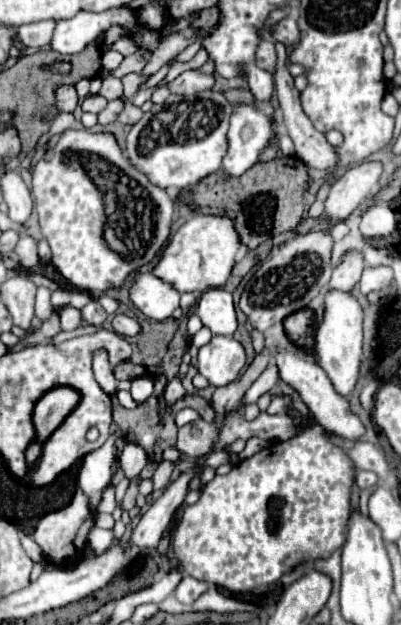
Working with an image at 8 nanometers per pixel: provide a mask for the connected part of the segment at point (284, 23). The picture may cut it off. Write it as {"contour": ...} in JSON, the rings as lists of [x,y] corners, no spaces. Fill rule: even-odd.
{"contour":[[[284,17],[284,19],[278,23],[278,27],[276,27],[276,31],[272,33],[272,37],[274,37],[274,41],[282,41],[286,47],[294,45],[294,43],[298,41],[298,37],[300,37],[300,33],[298,33],[298,23],[296,23],[292,17]]]}

